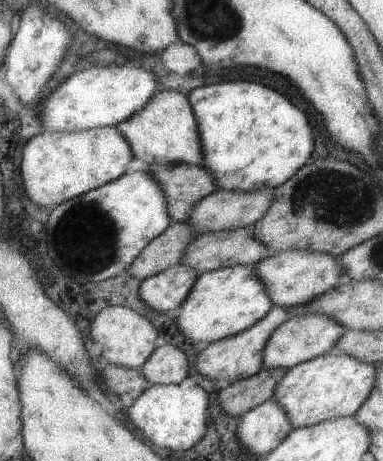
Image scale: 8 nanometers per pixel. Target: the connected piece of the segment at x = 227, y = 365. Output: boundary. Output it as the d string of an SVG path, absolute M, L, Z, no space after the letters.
M274 305L274 308L256 324L250 328L229 336L228 338L220 339L219 341L210 343L204 350L196 356L195 370L204 378L218 381L226 380L232 383L239 380L248 380L255 374L258 374L264 366L264 350L272 334L276 332L276 328L280 328L284 322L291 320L290 312L287 307Z

